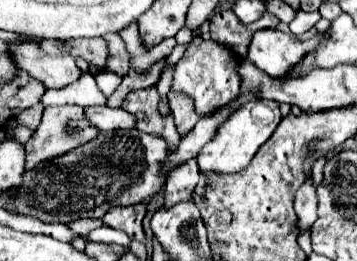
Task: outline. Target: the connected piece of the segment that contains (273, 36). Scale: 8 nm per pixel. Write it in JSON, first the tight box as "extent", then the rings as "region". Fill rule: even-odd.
{"extent":[248,29,323,77],"region":[[[276,29],[256,31],[248,49],[248,59],[270,77],[284,77],[304,55],[316,49],[323,35],[318,33],[311,40],[300,41]]]}

